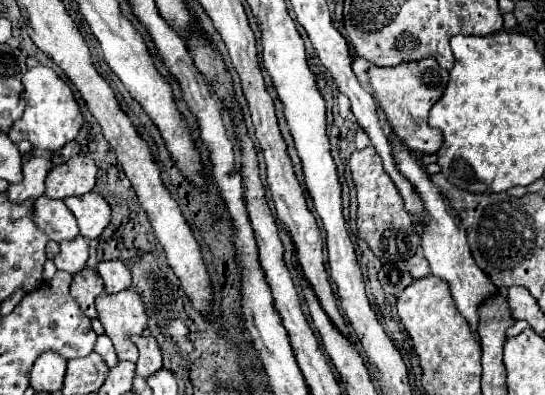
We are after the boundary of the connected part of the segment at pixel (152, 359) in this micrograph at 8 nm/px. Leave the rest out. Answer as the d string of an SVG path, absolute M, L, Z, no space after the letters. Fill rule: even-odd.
M133 336L133 344L139 348L139 360L137 360L137 374L147 378L153 372L161 370L161 350L153 336Z

